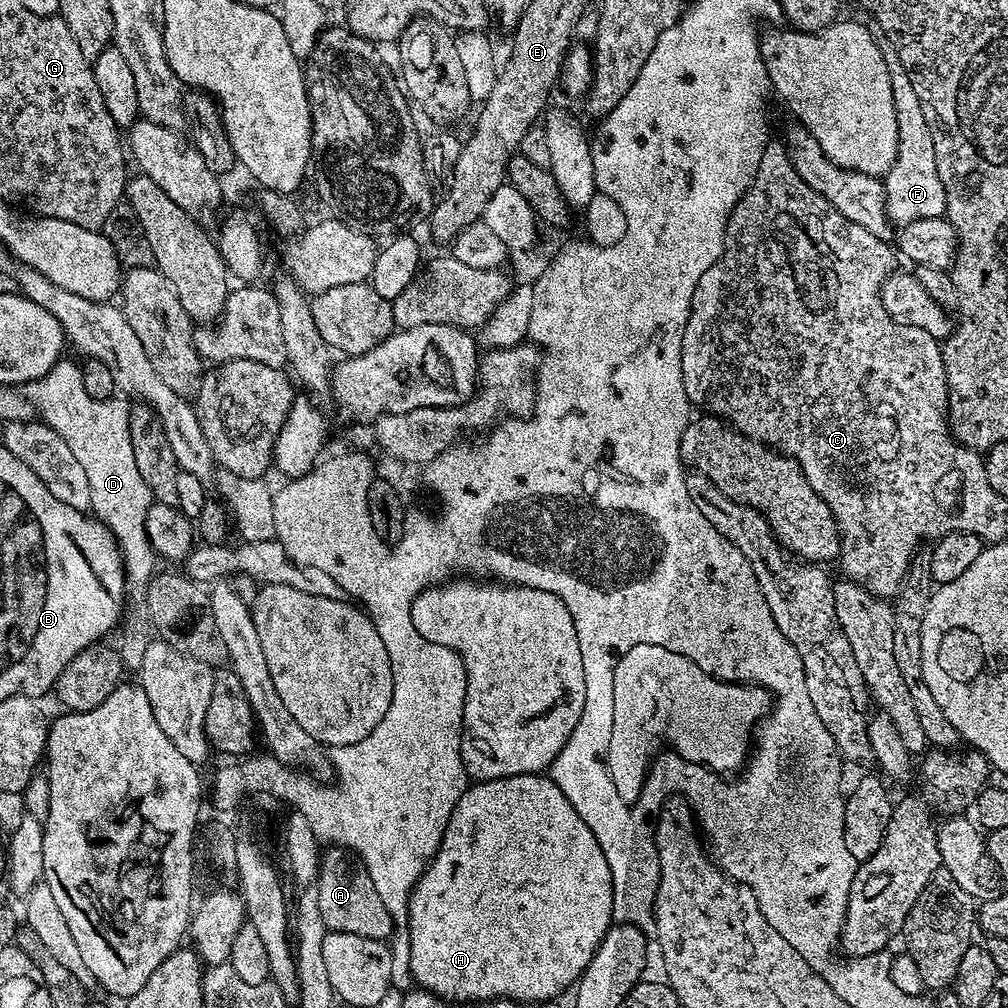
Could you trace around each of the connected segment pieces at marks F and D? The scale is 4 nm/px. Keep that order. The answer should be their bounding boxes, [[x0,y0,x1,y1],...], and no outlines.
[[882,47,946,226],[22,358,158,669]]

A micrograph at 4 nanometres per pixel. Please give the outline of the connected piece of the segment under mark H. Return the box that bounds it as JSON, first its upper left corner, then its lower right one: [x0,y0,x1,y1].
[406,774,614,1005]

